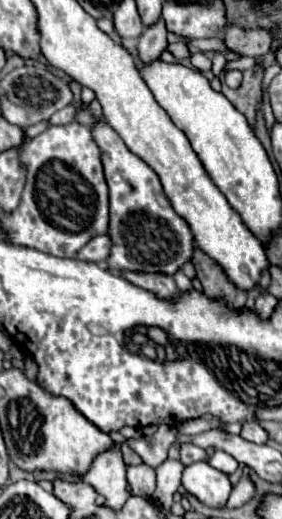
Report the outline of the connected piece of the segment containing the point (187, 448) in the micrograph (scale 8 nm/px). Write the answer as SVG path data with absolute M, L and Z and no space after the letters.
M181 444L181 462L187 466L191 462L199 462L199 460L207 460L207 454L203 448L193 446L193 444Z

